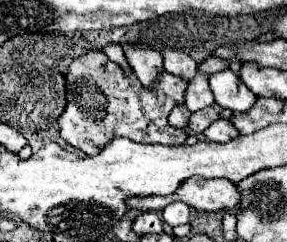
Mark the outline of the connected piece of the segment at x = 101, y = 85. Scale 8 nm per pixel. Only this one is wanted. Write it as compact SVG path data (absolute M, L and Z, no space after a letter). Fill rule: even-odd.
M90 52L76 58L68 70L68 104L62 120L58 120L60 136L82 150L86 156L94 156L118 136L128 136L142 144L184 144L188 134L182 128L168 124L170 110L184 100L186 82L172 74L162 74L154 90L146 90L136 76L124 76L122 68L114 64L104 52Z

